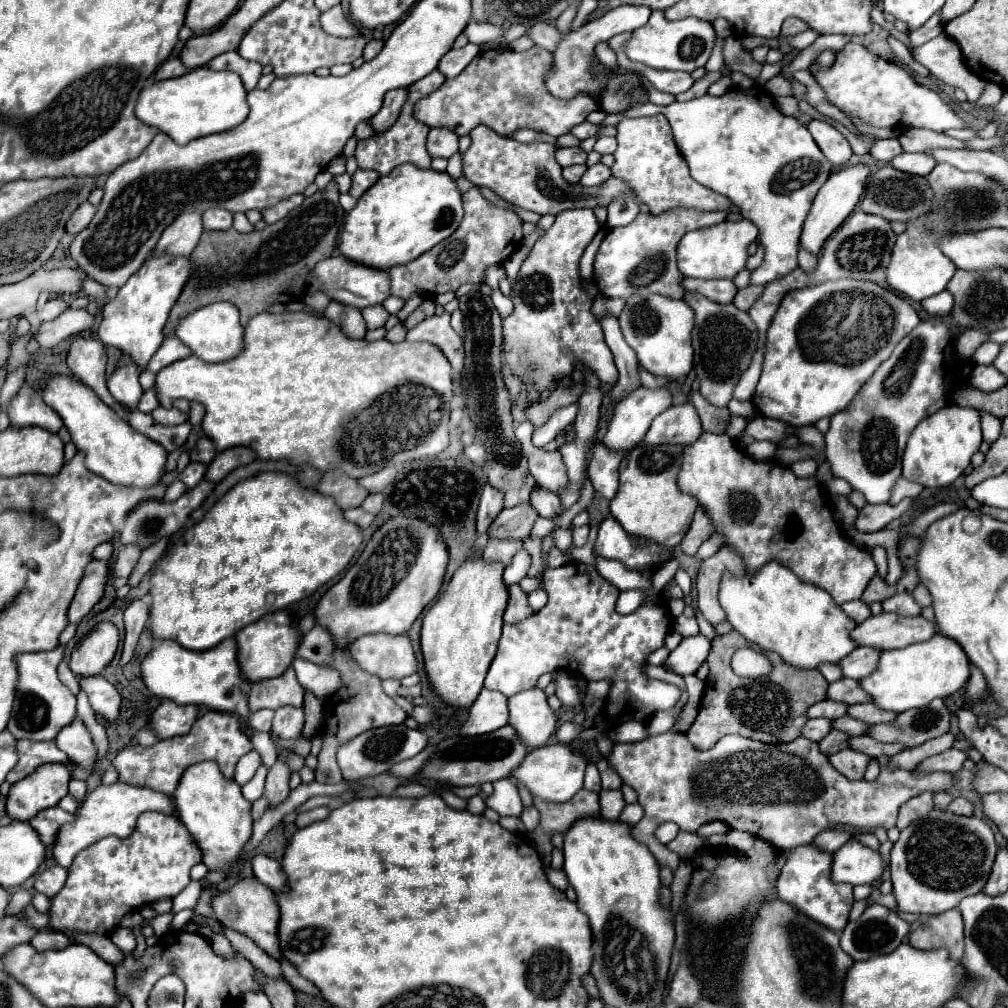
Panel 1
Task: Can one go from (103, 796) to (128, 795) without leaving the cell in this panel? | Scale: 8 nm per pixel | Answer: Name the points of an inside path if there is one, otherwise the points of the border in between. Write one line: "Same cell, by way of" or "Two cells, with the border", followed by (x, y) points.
Same cell, by way of (115, 798)

